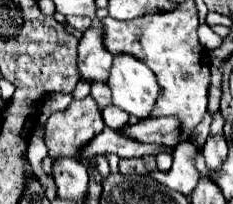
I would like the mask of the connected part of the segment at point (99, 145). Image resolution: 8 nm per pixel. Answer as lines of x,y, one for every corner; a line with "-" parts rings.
105,126
103,132
99,132
95,138
91,138
91,142
83,148
79,160
81,162
91,160
97,154
117,154
119,158
135,158
135,156
139,158
139,156
147,156
147,154
157,156
159,152
173,154
173,148
155,146
155,144
141,144
141,142

